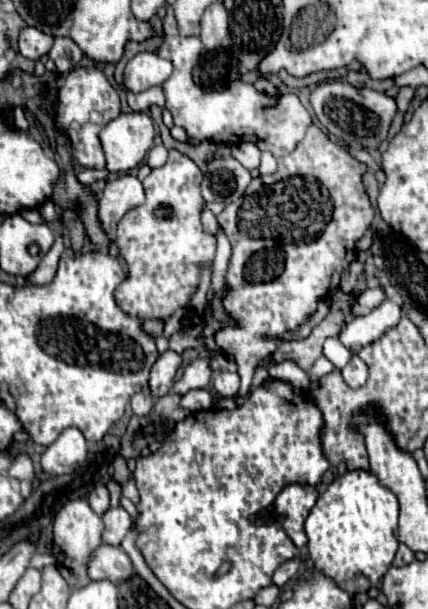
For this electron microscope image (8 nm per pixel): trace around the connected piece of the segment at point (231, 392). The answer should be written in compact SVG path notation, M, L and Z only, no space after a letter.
M219 371L213 377L213 389L223 399L235 399L237 391L239 391L239 375L231 373L231 371Z

